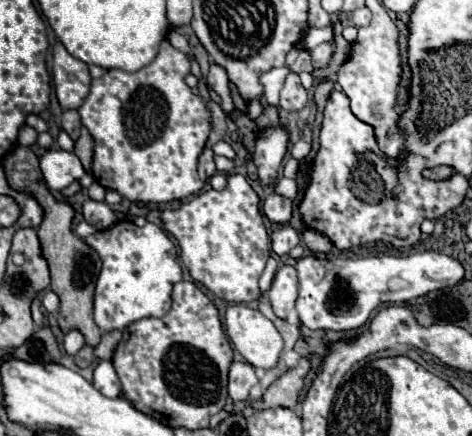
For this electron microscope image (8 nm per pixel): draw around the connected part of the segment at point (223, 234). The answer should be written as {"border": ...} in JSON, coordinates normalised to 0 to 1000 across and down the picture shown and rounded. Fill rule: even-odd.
{"border":[[[494,399],[472,436],[447,431],[375,482],[341,486],[341,509],[379,555],[383,596],[413,647],[481,693],[532,697],[553,683],[549,633],[574,583],[574,550],[557,509],[553,459],[519,404]]]}

